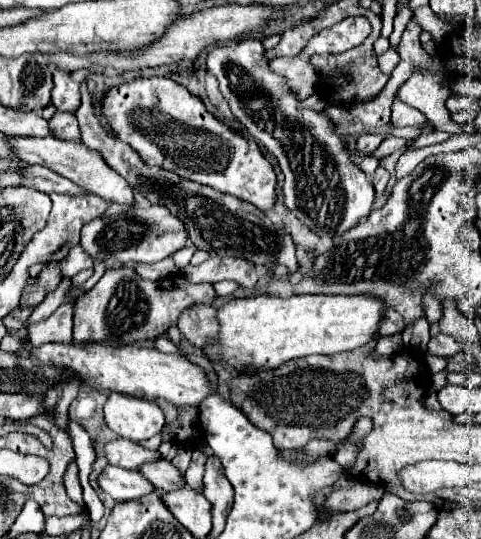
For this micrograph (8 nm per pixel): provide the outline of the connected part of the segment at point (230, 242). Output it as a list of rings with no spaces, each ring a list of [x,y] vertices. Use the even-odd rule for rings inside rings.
[[[81,82],[81,106],[77,110],[77,120],[79,120],[83,144],[91,150],[97,150],[103,156],[103,160],[135,188],[135,192],[141,192],[145,196],[147,202],[161,204],[171,214],[175,214],[183,222],[183,226],[189,234],[189,240],[197,248],[207,250],[207,252],[211,248],[219,256],[245,258],[245,260],[253,262],[255,266],[267,266],[265,270],[269,270],[269,272],[273,272],[273,268],[277,264],[283,264],[287,268],[285,276],[291,276],[297,272],[297,258],[295,258],[295,246],[293,246],[291,236],[283,228],[275,226],[267,214],[259,212],[255,206],[249,206],[247,202],[243,202],[231,194],[223,194],[209,186],[197,184],[193,180],[179,178],[177,174],[167,172],[163,168],[147,166],[139,158],[139,154],[135,154],[135,150],[131,150],[131,146],[127,146],[127,142],[121,142],[119,138],[115,138],[103,130],[103,126],[99,124],[93,110],[95,110],[93,96],[91,96],[87,84]]]

